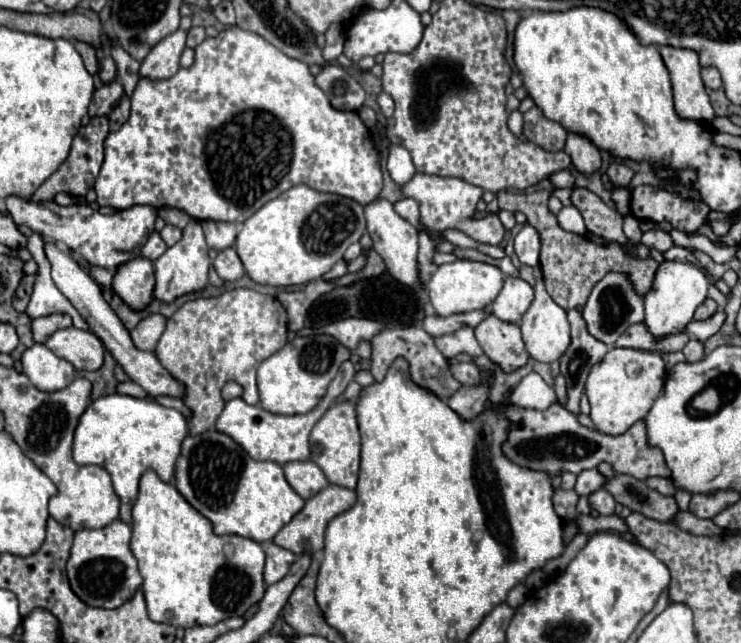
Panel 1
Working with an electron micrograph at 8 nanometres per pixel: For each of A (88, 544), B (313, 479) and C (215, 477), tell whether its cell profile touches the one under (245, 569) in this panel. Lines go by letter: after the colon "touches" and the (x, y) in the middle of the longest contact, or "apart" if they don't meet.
A: touches (135, 557)
B: apart
C: touches (210, 521)

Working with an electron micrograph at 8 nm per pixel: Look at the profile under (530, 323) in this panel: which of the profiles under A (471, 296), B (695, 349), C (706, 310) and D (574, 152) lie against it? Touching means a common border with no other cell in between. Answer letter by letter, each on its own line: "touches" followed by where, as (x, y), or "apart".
A: apart
B: apart
C: apart
D: apart

